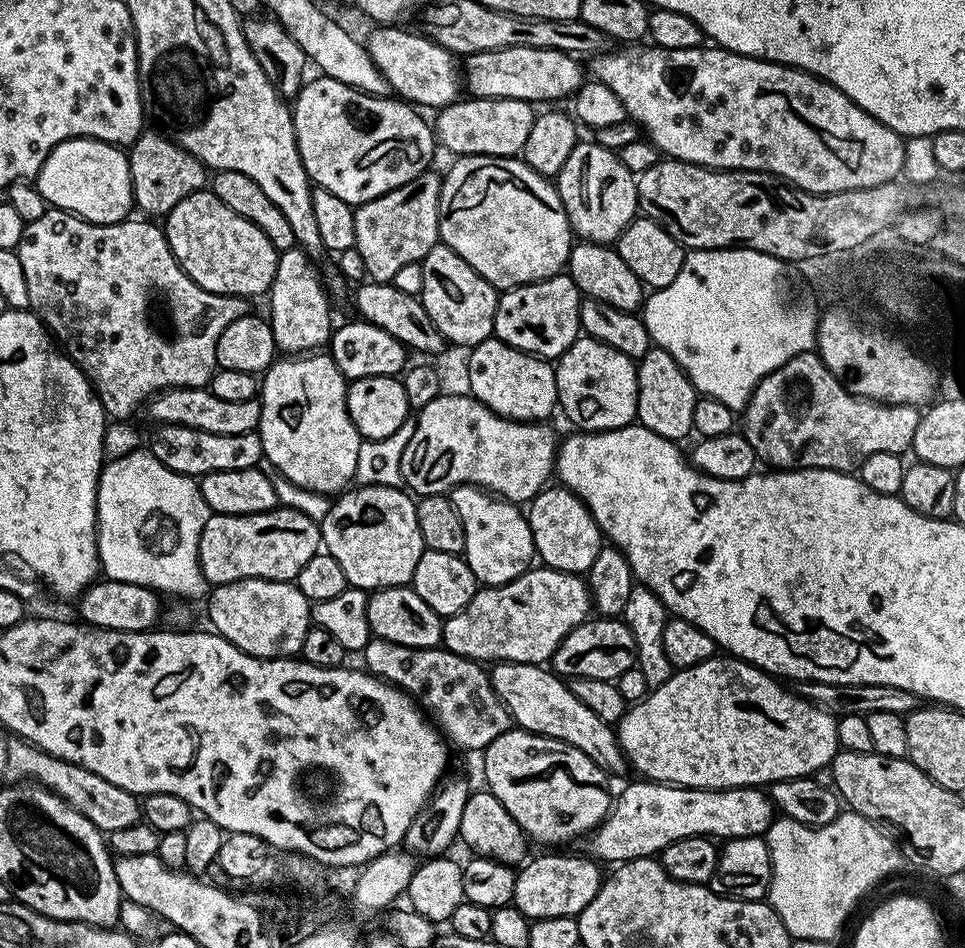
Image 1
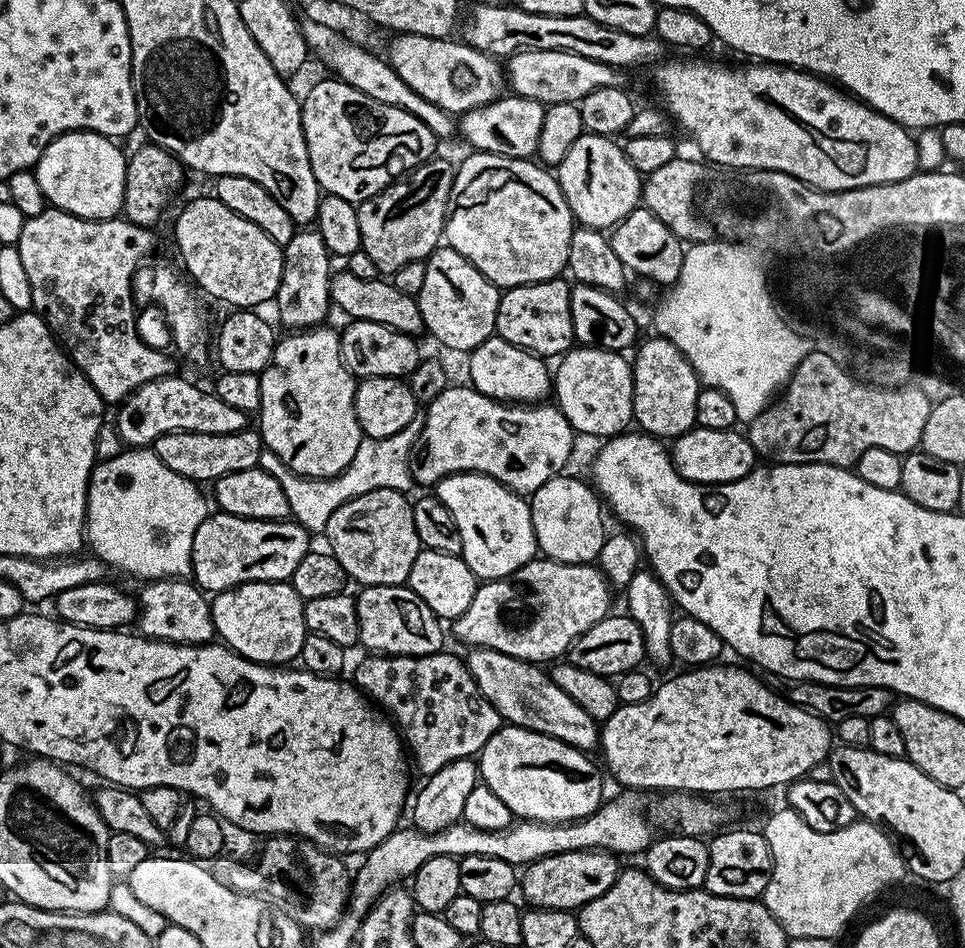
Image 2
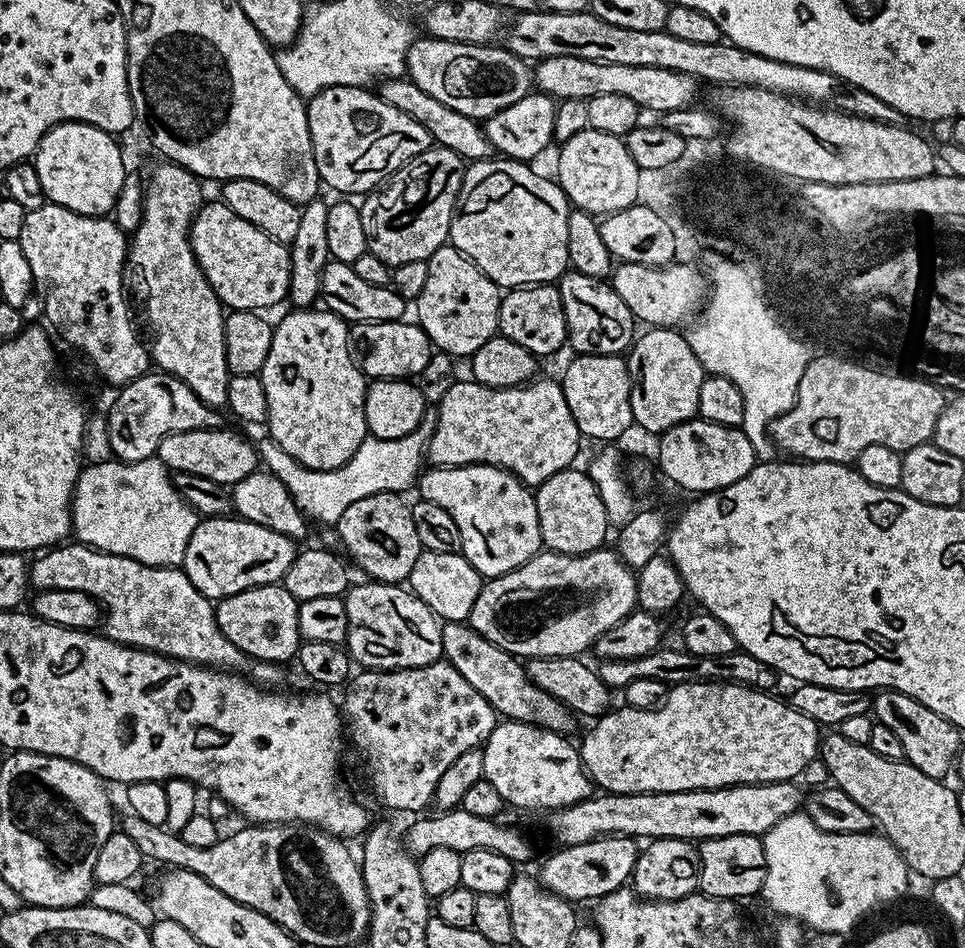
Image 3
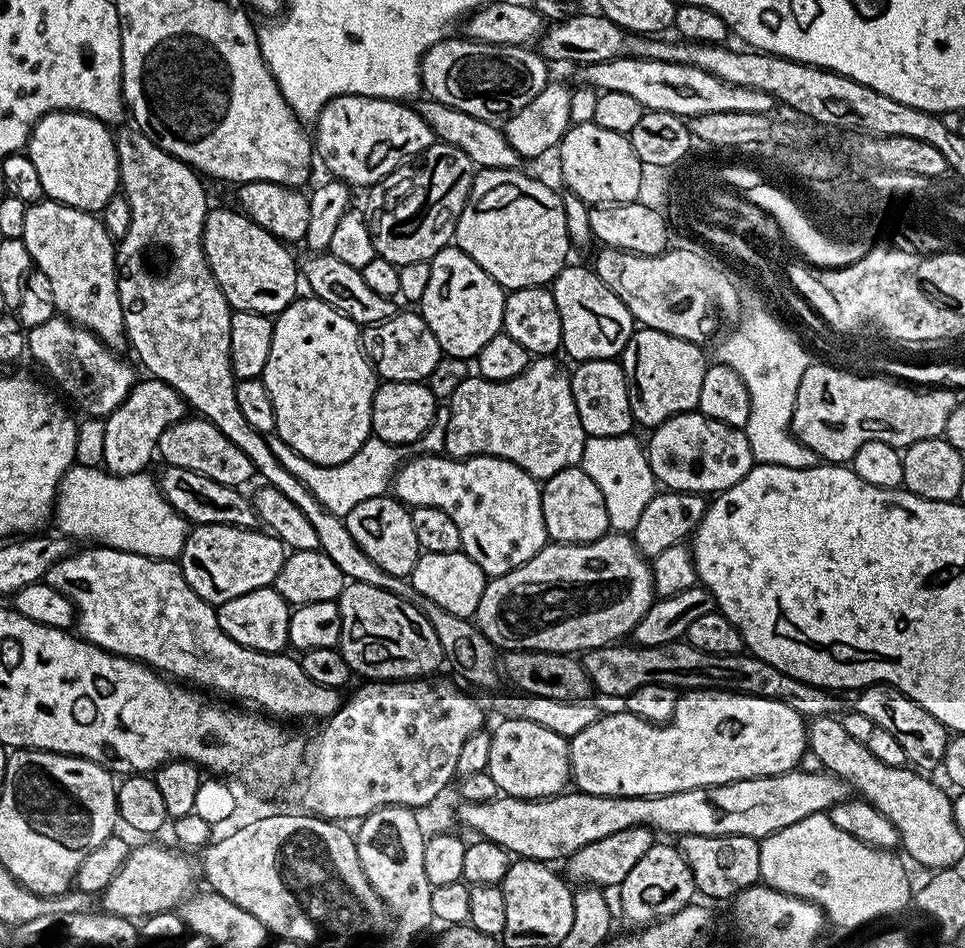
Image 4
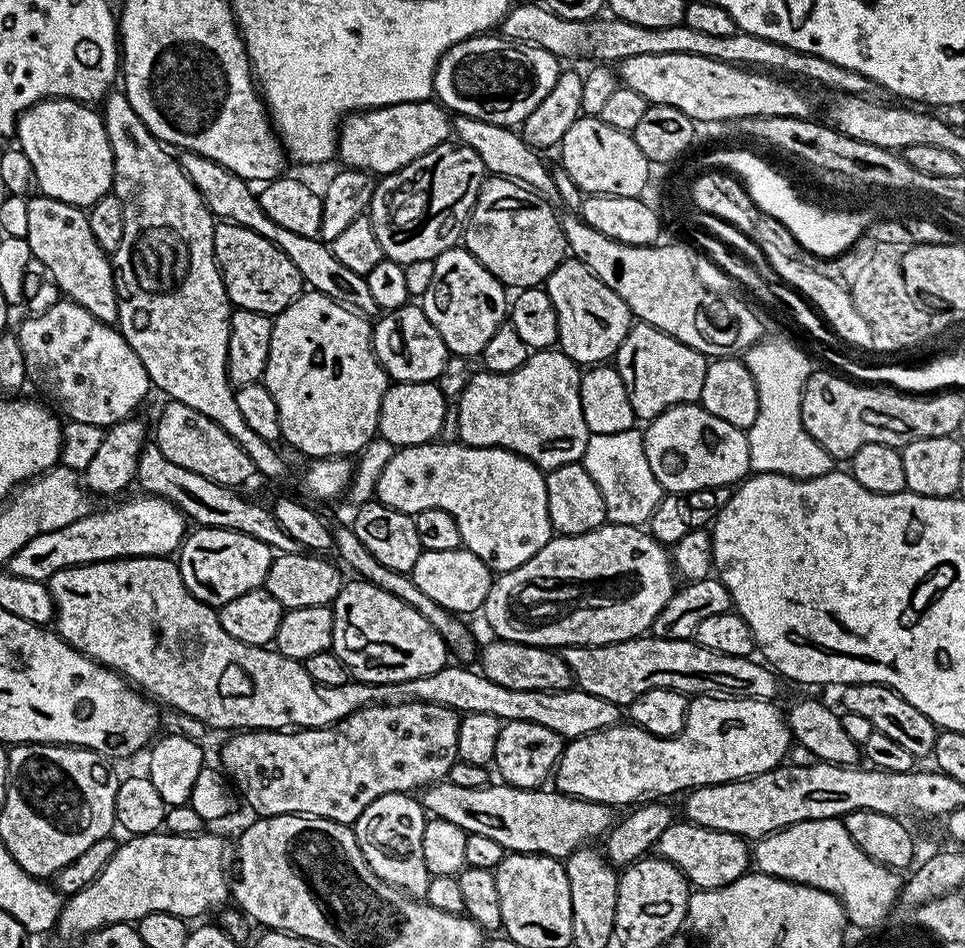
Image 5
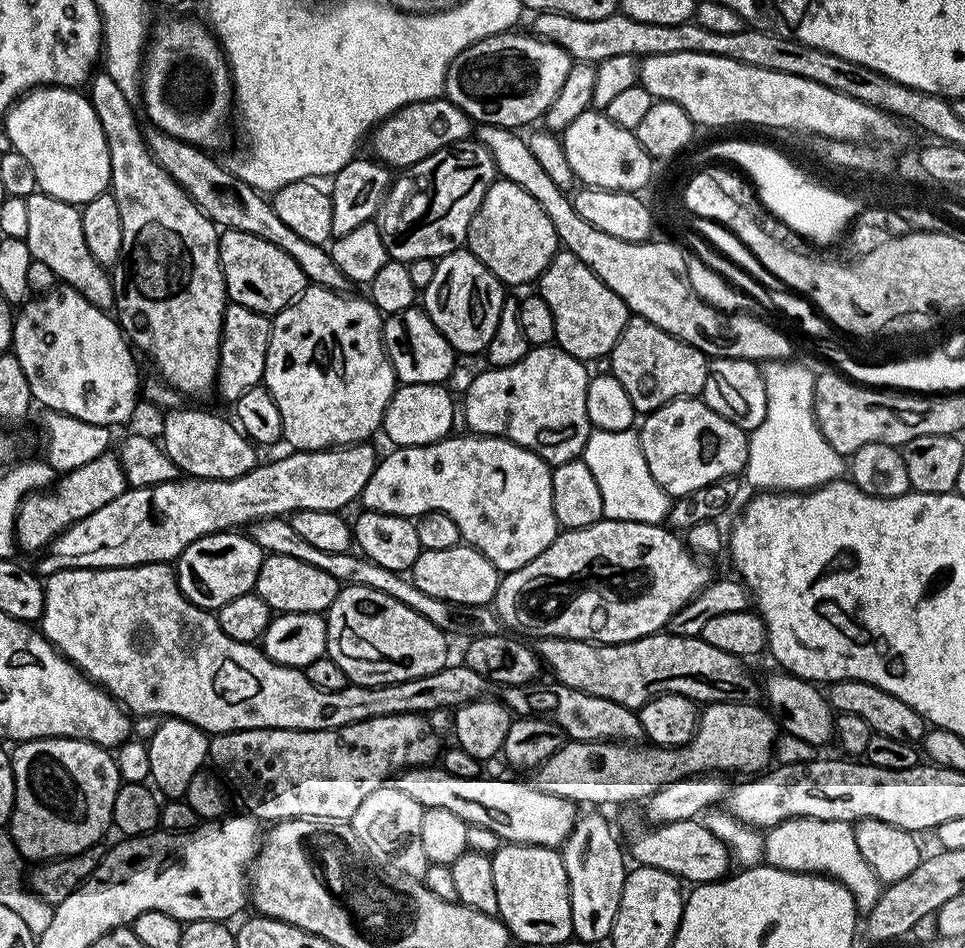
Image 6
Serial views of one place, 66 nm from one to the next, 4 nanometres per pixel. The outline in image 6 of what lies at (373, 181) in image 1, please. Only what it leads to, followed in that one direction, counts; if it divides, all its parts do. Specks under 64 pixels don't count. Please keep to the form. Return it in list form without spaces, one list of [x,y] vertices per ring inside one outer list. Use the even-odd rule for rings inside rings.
[[[447,98],[419,100],[399,108],[397,112],[393,112],[391,116],[387,116],[383,122],[376,125],[370,136],[371,155],[382,164],[396,170],[403,170],[411,164],[422,162],[422,158],[434,154],[440,148],[456,144],[459,140],[469,139],[473,132],[473,121]]]

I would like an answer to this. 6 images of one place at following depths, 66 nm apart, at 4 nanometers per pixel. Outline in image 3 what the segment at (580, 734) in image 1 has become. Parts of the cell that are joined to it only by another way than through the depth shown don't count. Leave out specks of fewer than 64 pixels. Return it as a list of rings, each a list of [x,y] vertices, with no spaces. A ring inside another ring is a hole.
[[[467,622],[445,623],[442,627],[442,642],[444,643],[443,659],[452,664],[454,670],[458,670],[458,674],[462,674],[462,678],[466,678],[466,682],[470,682],[470,686],[474,686],[474,690],[478,690],[478,694],[482,694],[482,698],[486,698],[486,702],[490,702],[492,709],[501,717],[520,720],[524,724],[537,724],[546,732],[572,734],[575,730],[578,720],[574,713],[562,702],[558,702],[558,698],[552,698],[550,694],[546,694],[546,690],[540,690],[534,682],[530,682],[527,667],[517,657],[494,646],[494,642],[482,638],[482,634],[475,632],[471,624]]]

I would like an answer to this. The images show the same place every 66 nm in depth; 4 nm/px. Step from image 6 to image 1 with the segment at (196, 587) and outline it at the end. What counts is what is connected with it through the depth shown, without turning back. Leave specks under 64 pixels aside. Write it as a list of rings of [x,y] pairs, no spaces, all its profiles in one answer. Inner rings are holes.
[[[283,506],[249,516],[209,515],[198,546],[200,569],[209,585],[235,580],[295,581],[298,570],[321,551],[320,525],[306,514]]]

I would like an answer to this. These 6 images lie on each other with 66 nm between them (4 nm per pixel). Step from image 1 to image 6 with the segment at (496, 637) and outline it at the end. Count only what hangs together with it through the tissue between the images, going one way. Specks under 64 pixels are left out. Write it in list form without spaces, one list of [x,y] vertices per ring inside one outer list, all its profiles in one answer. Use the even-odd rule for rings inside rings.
[[[607,518],[594,522],[585,528],[570,528],[561,531],[557,535],[556,541],[550,546],[546,546],[546,550],[542,550],[542,554],[538,554],[538,558],[526,562],[526,566],[522,566],[518,570],[501,575],[494,601],[495,614],[500,619],[501,625],[509,633],[520,638],[531,638],[533,641],[545,640],[546,638],[570,638],[571,640],[591,640],[597,644],[621,644],[622,642],[637,640],[643,636],[654,636],[657,632],[667,629],[671,617],[676,612],[681,611],[714,580],[711,570],[704,565],[707,563],[703,559],[697,558],[687,543],[681,537],[679,540],[675,535],[679,536],[671,527],[664,524],[647,524],[646,522],[609,520]]]

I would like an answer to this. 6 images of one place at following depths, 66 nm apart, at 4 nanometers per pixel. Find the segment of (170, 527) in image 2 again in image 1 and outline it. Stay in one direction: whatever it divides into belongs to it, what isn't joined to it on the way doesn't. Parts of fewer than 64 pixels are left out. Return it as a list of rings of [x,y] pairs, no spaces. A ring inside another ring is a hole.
[[[137,450],[126,454],[126,458],[108,460],[100,469],[96,491],[96,549],[100,551],[103,575],[109,580],[153,588],[161,594],[169,592],[172,598],[184,602],[203,597],[210,585],[200,569],[198,546],[209,515],[210,509],[206,498],[202,498],[199,483],[193,477],[162,466],[152,452]]]

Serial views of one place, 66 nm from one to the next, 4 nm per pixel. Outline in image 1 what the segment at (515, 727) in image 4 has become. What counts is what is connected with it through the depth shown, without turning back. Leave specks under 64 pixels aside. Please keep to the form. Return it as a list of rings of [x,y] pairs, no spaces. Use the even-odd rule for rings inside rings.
[[[509,730],[494,738],[494,742],[490,742],[490,746],[483,749],[483,756],[484,776],[488,779],[487,791],[496,795],[498,802],[506,806],[514,822],[518,822],[525,837],[533,841],[536,839],[540,844],[564,844],[567,840],[578,839],[579,836],[587,837],[608,817],[614,796],[611,791],[608,793],[608,788],[604,785],[604,769],[590,762],[590,758],[586,758],[582,750],[566,742],[533,732]]]

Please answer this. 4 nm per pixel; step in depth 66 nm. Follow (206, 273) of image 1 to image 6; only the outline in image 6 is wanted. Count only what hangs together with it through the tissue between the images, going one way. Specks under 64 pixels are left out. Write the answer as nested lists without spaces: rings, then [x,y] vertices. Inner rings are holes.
[[[233,228],[221,231],[219,237],[220,265],[231,303],[241,304],[255,312],[275,314],[298,299],[309,287],[310,281],[302,266],[298,266],[298,262],[294,262],[286,250],[274,246],[274,242],[266,242],[266,238],[258,238]]]

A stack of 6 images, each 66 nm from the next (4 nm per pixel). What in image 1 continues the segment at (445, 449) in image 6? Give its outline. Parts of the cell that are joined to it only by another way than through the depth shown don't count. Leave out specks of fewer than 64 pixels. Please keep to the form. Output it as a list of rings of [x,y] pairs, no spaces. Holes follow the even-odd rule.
[[[473,484],[453,488],[450,499],[466,530],[466,546],[462,555],[481,585],[499,586],[528,571],[536,556],[536,547],[527,515],[517,505],[485,492],[483,488],[475,488]]]

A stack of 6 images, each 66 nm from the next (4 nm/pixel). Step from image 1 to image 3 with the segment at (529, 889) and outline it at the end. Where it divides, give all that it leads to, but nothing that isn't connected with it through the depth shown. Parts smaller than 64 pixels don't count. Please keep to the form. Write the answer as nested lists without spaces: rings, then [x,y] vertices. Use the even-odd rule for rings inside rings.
[[[600,836],[597,840],[561,847],[538,871],[538,879],[548,891],[569,902],[595,902],[632,879],[638,855],[637,841],[630,836]]]

